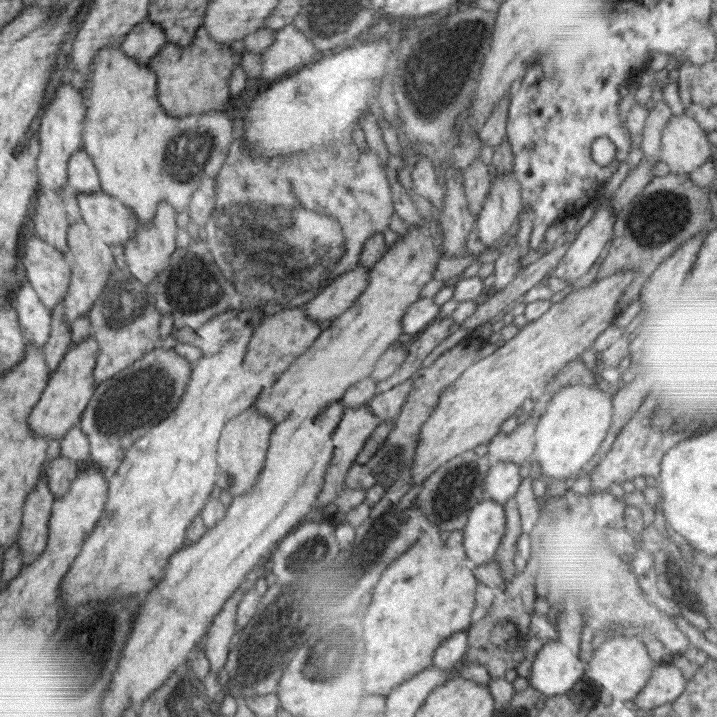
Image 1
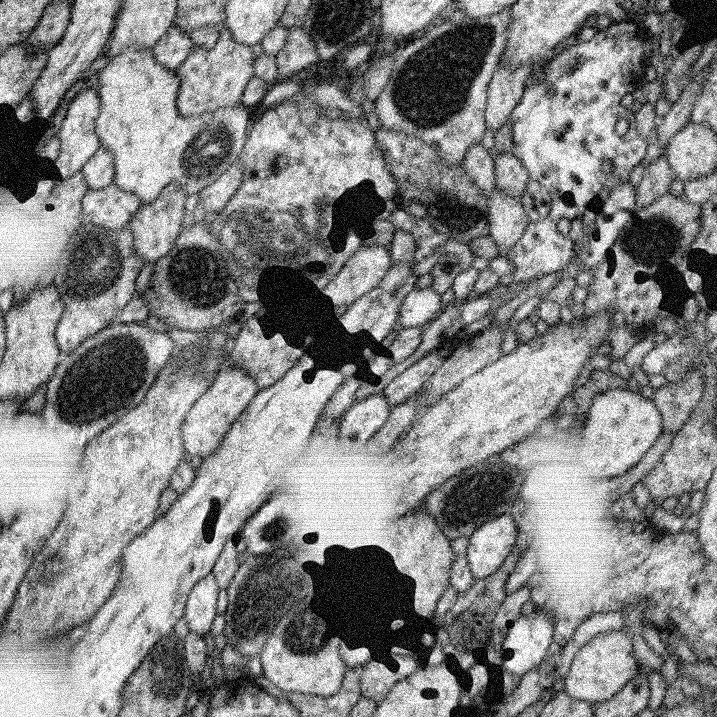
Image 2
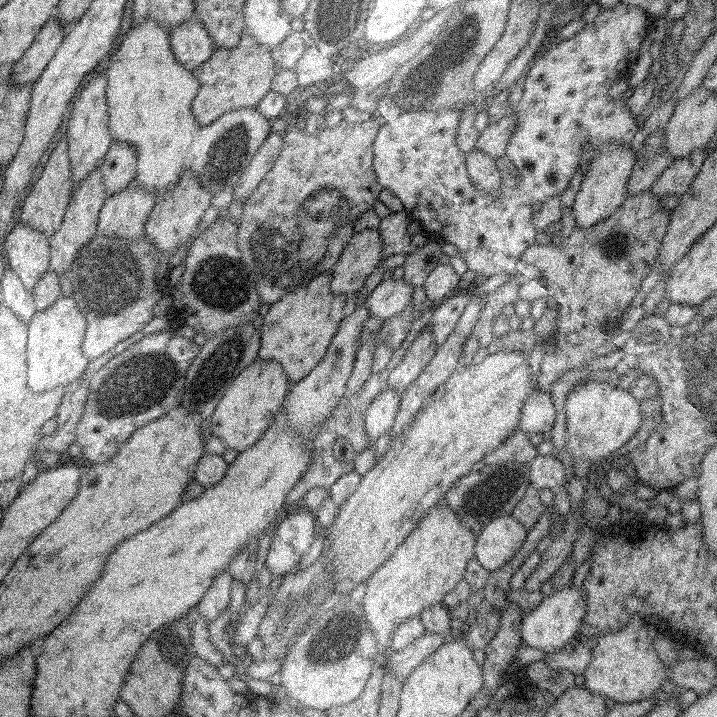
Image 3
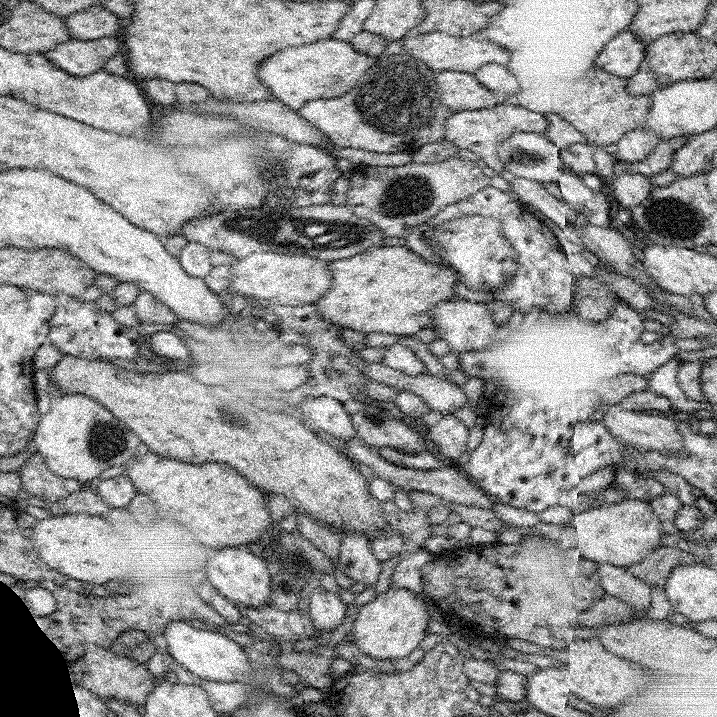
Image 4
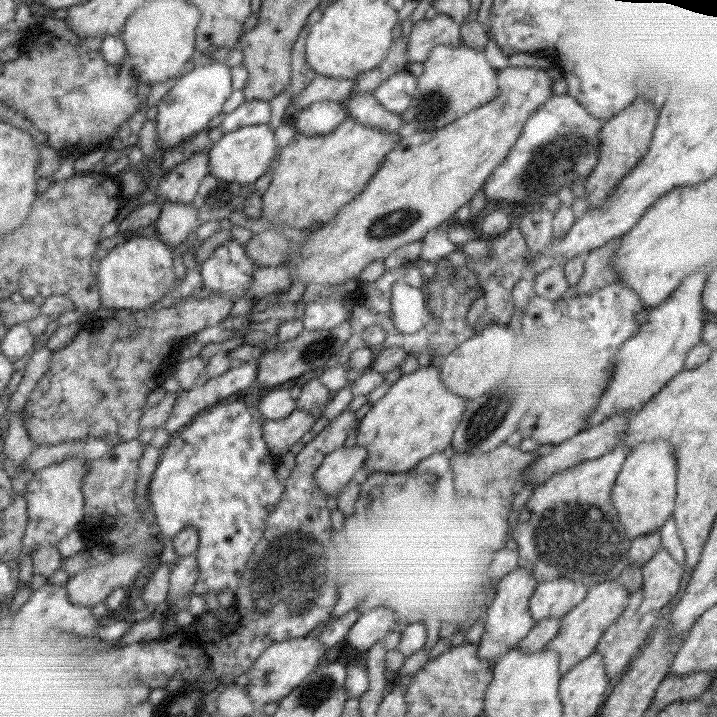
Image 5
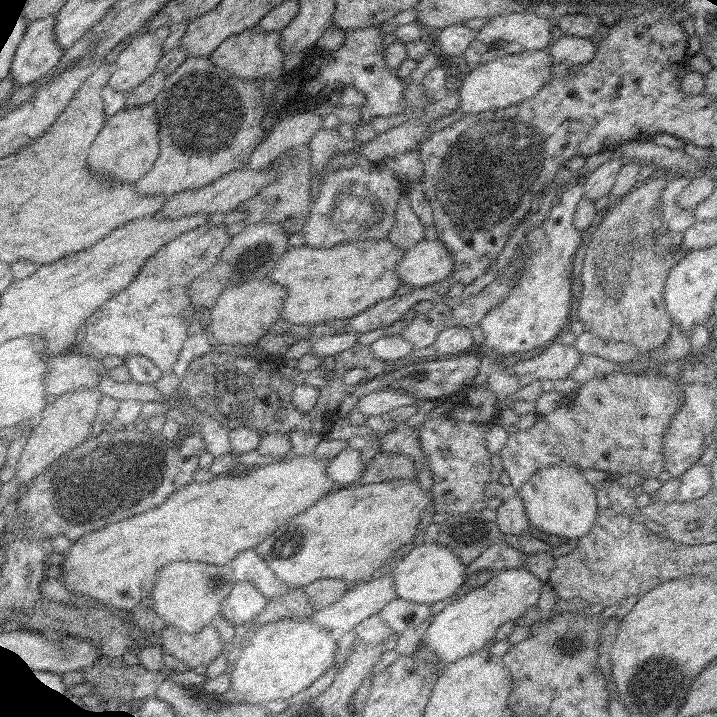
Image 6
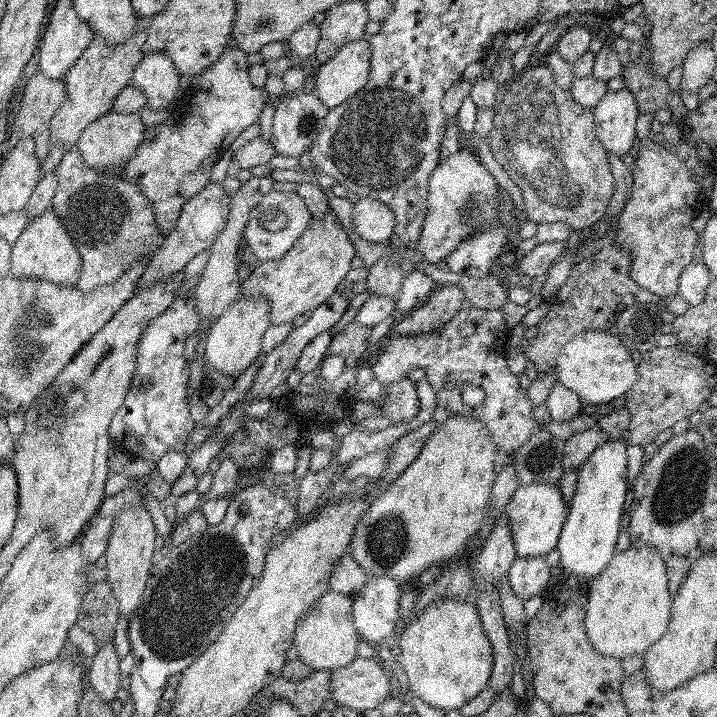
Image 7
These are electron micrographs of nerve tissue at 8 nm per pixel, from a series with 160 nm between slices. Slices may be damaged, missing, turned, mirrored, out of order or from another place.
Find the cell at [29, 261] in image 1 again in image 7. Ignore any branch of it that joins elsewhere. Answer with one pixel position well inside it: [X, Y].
[21, 170]

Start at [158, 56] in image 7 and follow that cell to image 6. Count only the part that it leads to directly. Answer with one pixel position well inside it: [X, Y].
[316, 13]

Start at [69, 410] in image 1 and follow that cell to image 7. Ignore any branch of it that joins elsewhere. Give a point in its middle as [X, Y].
[43, 251]

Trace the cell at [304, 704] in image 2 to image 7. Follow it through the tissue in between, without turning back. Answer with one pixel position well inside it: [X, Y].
[365, 686]

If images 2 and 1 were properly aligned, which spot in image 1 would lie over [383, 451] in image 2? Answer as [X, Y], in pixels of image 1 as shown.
[379, 450]

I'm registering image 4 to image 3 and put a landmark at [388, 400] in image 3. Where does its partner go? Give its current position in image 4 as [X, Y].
[326, 414]

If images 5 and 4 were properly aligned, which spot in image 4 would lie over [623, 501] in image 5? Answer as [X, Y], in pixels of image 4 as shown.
[357, 80]

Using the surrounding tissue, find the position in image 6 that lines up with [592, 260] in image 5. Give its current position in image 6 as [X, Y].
[103, 381]

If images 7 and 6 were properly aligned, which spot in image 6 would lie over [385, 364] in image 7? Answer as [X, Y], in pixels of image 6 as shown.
[379, 389]

